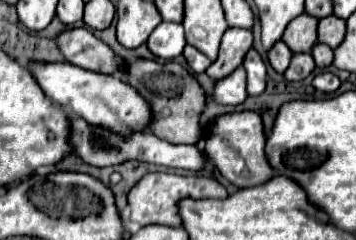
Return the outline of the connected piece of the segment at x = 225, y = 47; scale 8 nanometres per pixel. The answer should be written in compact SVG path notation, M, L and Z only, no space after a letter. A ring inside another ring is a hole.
M235 27L227 29L221 39L219 57L207 67L205 73L213 81L227 77L243 63L243 55L247 53L247 49L251 49L251 43L253 43L253 35L249 29L235 29Z

